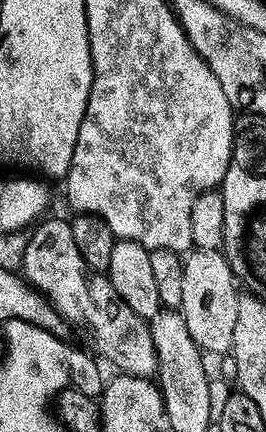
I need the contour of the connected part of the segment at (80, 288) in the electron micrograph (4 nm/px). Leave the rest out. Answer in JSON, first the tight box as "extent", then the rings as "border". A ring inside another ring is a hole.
{"extent":[20,219,157,379],"border":[[[43,219],[27,237],[20,270],[23,279],[47,297],[61,319],[69,325],[80,325],[90,331],[95,350],[119,373],[140,379],[157,375],[157,352],[149,323],[122,302],[105,273],[88,270],[72,234],[72,225],[65,219]]]}

